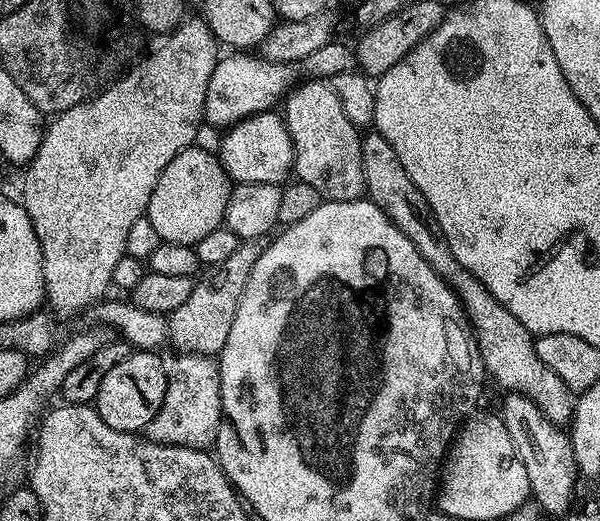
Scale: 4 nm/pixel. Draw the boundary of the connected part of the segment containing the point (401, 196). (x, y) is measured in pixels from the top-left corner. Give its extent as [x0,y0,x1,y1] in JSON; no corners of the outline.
[361,131,575,426]

